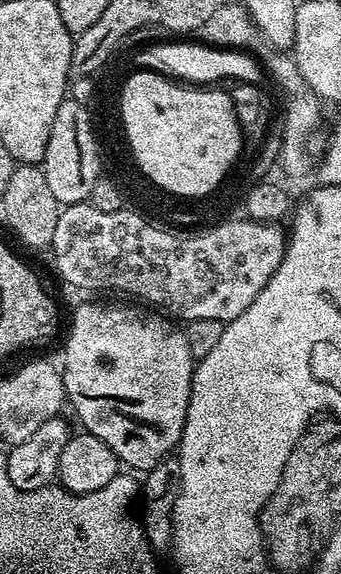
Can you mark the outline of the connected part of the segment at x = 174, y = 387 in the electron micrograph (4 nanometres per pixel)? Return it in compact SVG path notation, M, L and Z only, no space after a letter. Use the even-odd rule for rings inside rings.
M83 303L74 312L69 335L65 338L63 377L65 397L68 405L73 405L78 420L85 425L82 426L84 433L103 440L103 444L115 452L118 463L125 465L126 462L130 471L148 472L180 447L195 360L191 356L191 348L187 348L185 331L176 321L170 320L164 313L137 306Z

